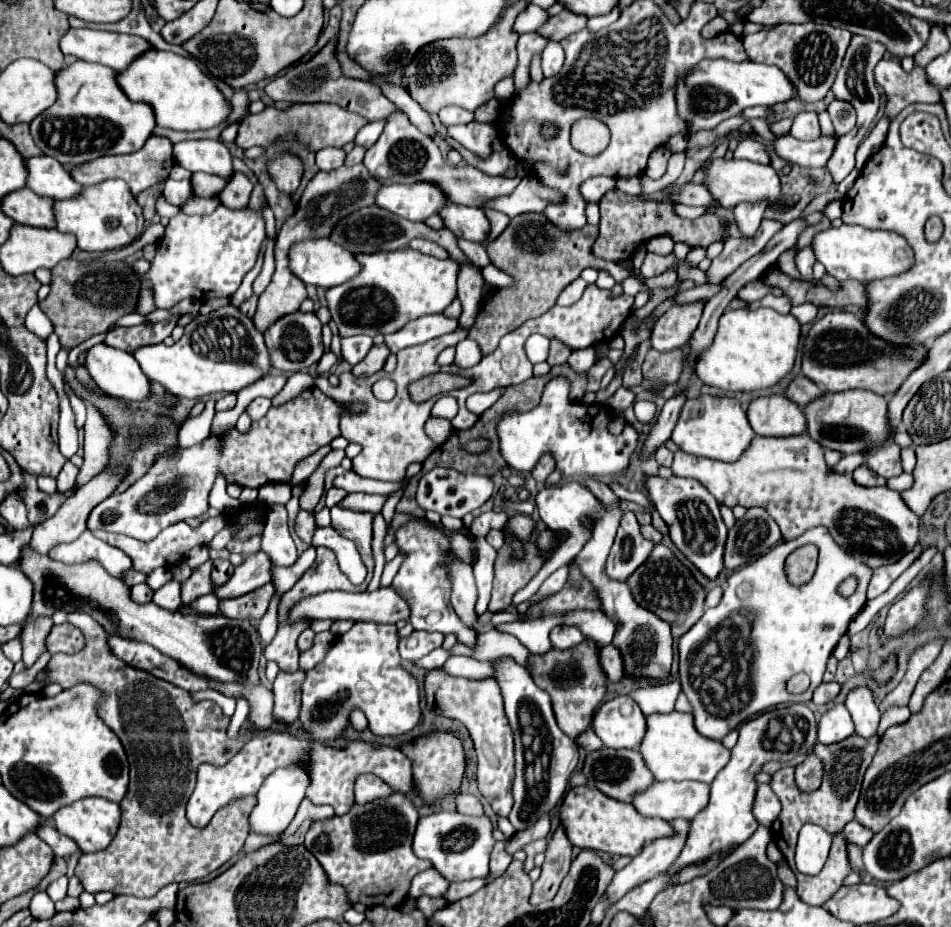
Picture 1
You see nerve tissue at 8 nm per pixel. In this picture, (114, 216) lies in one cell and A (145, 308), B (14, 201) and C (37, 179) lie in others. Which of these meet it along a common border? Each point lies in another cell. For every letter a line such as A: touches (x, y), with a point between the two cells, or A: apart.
A: apart
B: touches (55, 215)
C: touches (71, 198)

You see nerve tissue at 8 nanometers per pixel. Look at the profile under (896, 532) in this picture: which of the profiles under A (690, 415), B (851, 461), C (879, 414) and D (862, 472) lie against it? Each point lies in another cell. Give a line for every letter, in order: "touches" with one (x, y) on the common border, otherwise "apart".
A: touches (716, 459)
B: touches (840, 472)
C: touches (815, 440)
D: touches (864, 485)

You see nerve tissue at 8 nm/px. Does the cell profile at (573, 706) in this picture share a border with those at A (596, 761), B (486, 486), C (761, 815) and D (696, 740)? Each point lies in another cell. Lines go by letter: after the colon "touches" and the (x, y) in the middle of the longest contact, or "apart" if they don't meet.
A: apart
B: apart
C: apart
D: apart

